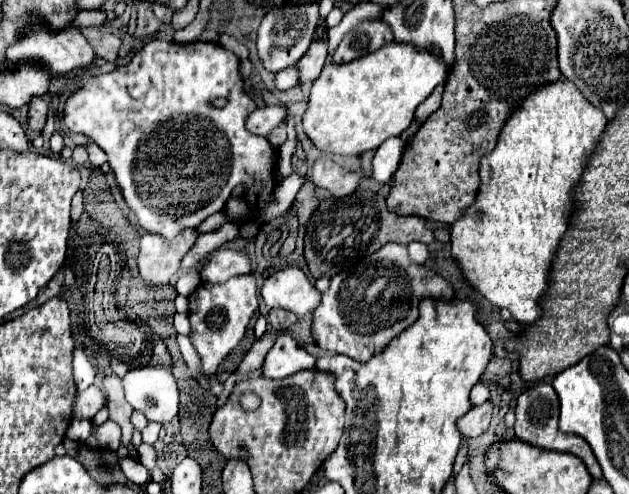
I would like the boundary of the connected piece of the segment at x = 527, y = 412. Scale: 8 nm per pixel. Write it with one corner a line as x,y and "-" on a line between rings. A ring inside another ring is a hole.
538,384
534,388
524,390
518,396
518,406
516,406
516,424
514,424
514,432
520,440
530,442
534,446
546,448
546,450
556,450
556,452
570,452
576,454
578,458
584,460
588,472
594,478
600,478
600,464
596,464
596,456
592,456
592,450
588,448
586,440
580,440
580,436
568,436
564,432
560,432
558,428
558,412
560,412
560,402
558,396
554,392
554,388
550,384

